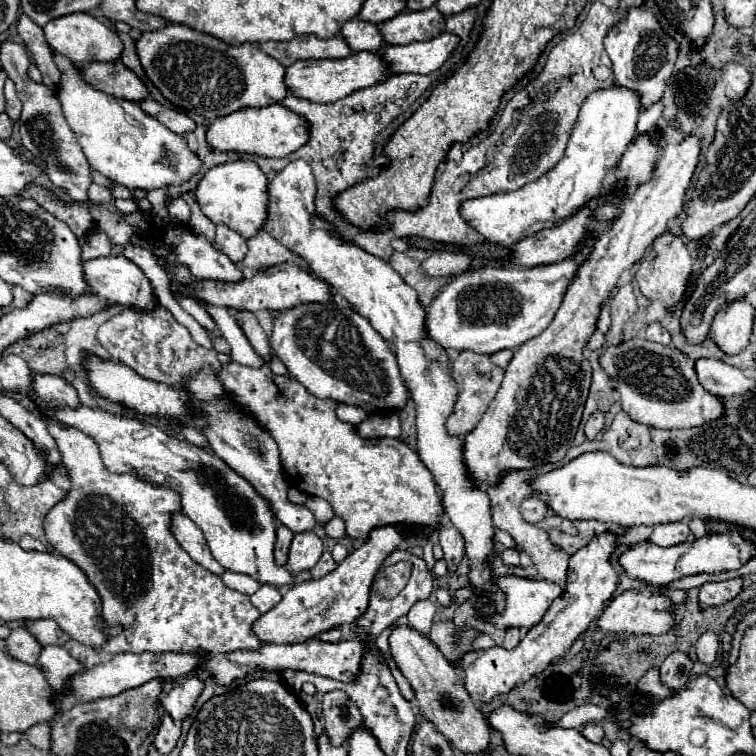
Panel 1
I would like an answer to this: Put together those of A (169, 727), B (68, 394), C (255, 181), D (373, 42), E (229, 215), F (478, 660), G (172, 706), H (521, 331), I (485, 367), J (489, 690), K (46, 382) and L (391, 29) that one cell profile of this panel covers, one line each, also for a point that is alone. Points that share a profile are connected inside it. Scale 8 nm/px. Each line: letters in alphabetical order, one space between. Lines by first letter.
A
B K
C E
D
F J
G
H
I
L

